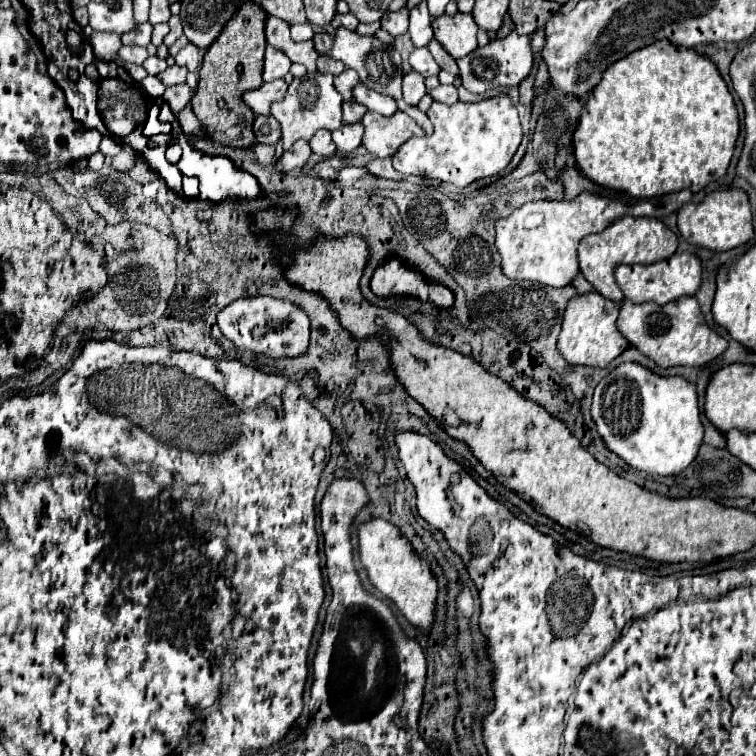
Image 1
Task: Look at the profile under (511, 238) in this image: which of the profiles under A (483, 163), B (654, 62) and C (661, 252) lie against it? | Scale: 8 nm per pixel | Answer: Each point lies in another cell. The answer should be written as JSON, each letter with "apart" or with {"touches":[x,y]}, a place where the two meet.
{"A":"apart","B":{"touches":[673,192]},"C":{"touches":[607,227]}}

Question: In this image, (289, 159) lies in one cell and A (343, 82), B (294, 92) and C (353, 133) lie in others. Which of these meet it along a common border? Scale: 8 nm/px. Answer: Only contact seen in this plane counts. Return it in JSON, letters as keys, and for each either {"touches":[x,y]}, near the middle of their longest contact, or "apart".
{"A":"apart","B":{"touches":[297,141]},"C":"apart"}

